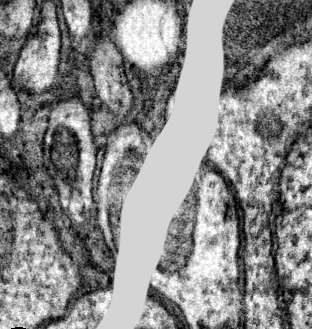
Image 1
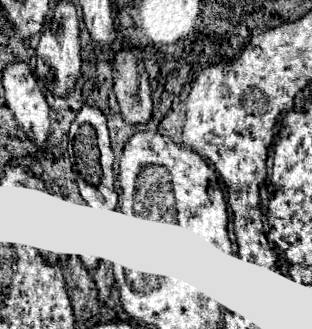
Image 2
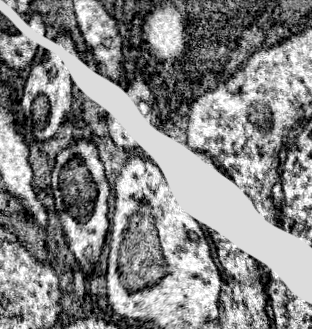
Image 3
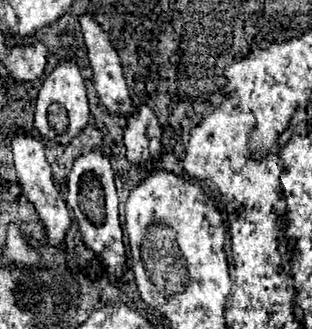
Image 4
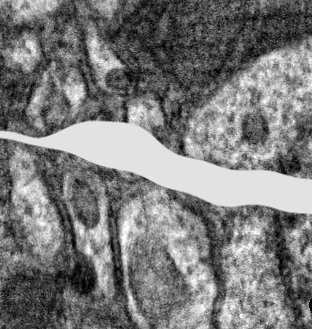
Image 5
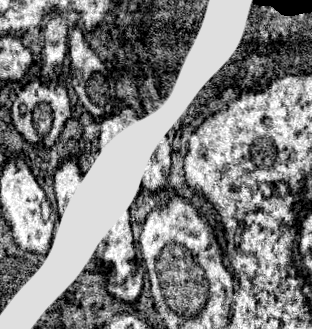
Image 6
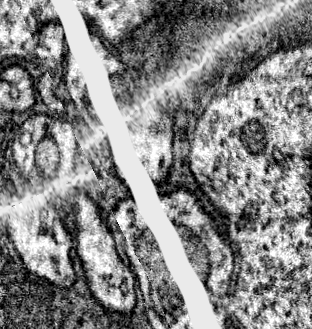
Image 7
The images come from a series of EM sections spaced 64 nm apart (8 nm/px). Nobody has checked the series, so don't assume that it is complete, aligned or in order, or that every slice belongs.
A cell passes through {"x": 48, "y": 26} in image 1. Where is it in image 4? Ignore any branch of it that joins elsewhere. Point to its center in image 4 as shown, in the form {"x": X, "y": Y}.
{"x": 65, "y": 86}

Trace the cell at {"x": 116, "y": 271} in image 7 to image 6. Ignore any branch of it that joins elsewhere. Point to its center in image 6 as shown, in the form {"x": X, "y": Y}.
{"x": 115, "y": 247}

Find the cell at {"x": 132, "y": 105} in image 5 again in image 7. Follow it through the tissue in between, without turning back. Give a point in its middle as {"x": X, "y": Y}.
{"x": 151, "y": 143}

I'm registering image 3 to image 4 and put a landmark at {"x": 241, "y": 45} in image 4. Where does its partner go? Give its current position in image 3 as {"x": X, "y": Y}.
{"x": 253, "y": 49}

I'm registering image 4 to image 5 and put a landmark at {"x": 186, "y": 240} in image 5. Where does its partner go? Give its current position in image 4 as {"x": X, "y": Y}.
{"x": 198, "y": 232}

